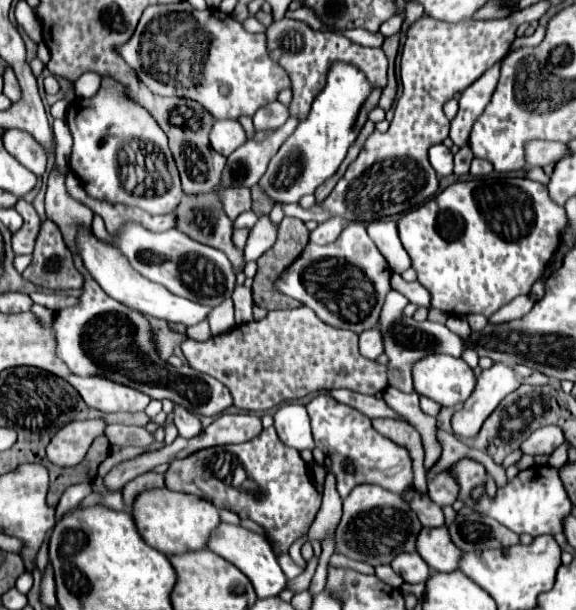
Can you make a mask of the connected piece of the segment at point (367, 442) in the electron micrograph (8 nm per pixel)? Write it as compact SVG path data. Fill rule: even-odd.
M317 395L307 405L311 417L313 439L317 447L331 459L331 471L337 477L337 491L345 499L359 483L377 483L395 493L403 491L413 481L411 459L407 449L395 445L391 439L377 433L371 419L349 405L341 405L329 395Z

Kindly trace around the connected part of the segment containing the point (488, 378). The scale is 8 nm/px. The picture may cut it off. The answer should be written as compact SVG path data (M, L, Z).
M493 363L491 369L485 369L479 379L469 403L463 411L453 415L453 431L463 437L475 435L485 419L497 409L497 405L515 389L519 389L521 379L515 369L507 363Z

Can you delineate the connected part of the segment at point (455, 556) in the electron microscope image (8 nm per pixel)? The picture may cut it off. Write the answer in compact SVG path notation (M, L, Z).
M423 527L421 535L417 537L417 553L437 573L457 571L459 561L463 557L459 547L451 541L447 527L437 527L437 529Z

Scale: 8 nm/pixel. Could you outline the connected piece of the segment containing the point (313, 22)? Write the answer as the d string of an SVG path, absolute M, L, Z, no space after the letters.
M299 7L299 9L295 9L295 11L287 11L287 17L293 17L293 19L299 19L299 21L305 21L305 23L309 23L313 29L325 29L325 27L321 25L321 21L313 15L313 11L307 9L307 7Z

